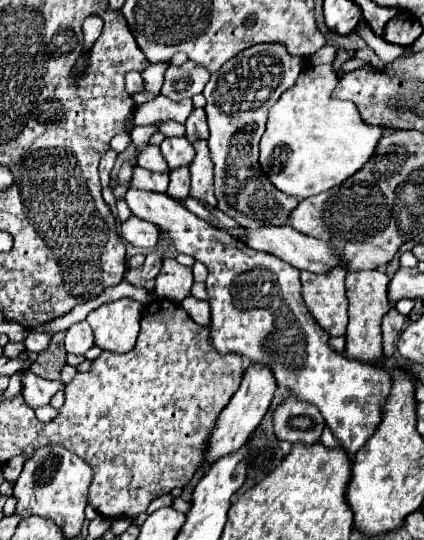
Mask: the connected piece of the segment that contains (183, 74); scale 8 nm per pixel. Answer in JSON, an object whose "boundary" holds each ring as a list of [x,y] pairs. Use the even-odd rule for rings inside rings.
{"boundary":[[[191,60],[185,62],[183,66],[171,64],[165,72],[161,94],[171,100],[191,98],[191,96],[203,92],[207,80],[209,80],[209,72]]]}

